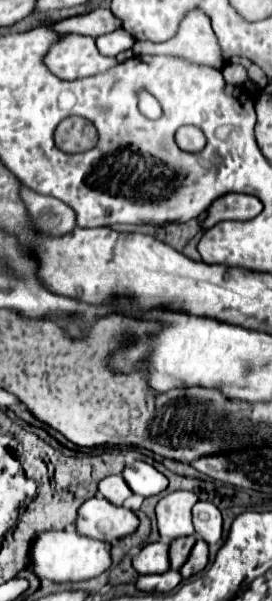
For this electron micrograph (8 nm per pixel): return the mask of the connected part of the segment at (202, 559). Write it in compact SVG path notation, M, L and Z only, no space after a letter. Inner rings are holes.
M197 538L197 544L193 546L189 560L187 560L185 566L181 568L181 576L183 576L183 578L189 578L189 576L201 572L201 570L207 566L207 562L209 562L209 546L207 546L205 540Z

